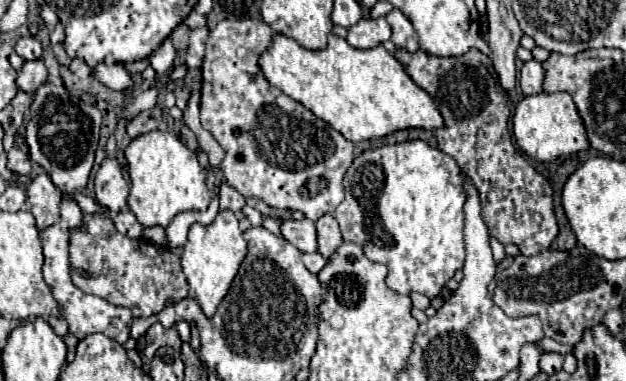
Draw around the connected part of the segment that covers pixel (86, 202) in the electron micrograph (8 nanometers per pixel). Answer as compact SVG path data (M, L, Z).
M80 192L73 194L71 198L73 198L73 200L79 204L80 208L87 213L95 214L101 211L101 206L94 199L85 196Z

